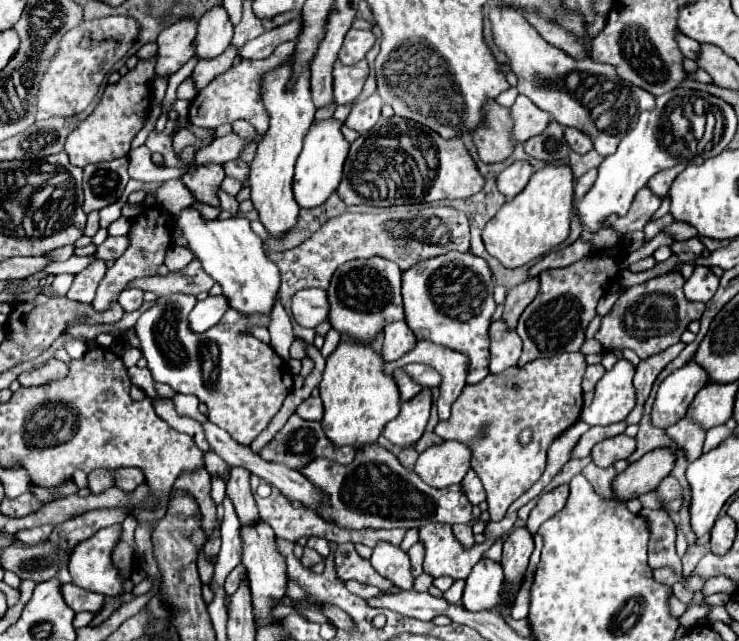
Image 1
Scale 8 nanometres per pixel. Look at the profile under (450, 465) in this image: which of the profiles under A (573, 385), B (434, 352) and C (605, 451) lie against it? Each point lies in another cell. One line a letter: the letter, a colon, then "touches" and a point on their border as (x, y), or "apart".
A: touches (465, 445)
B: apart
C: apart

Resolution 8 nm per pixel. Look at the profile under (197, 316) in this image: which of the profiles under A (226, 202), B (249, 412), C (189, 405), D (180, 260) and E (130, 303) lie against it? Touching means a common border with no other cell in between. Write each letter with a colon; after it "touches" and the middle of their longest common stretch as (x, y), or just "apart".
A: apart
B: touches (206, 329)
C: apart
D: apart
E: apart

